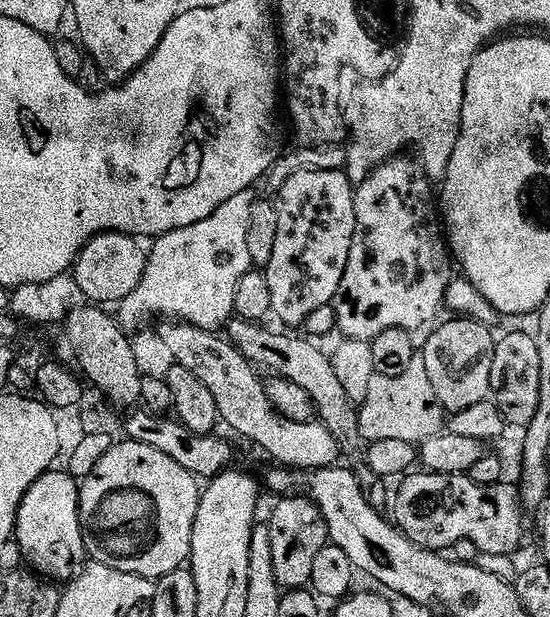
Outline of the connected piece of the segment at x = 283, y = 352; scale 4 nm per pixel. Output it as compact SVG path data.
M233 318L228 322L225 332L228 341L232 342L252 365L259 368L263 366L271 370L272 375L284 378L286 382L297 384L299 388L305 388L305 392L309 392L318 421L324 422L329 432L333 432L339 442L340 455L347 468L357 476L362 494L375 511L379 513L388 511L393 502L391 491L389 492L387 488L386 479L379 476L368 464L367 454L370 443L361 435L359 411L356 403L349 400L345 388L341 388L341 380L337 380L337 372L333 368L330 355L324 353L318 347L320 346L318 343L306 337L291 338L263 328L265 327L258 323Z

